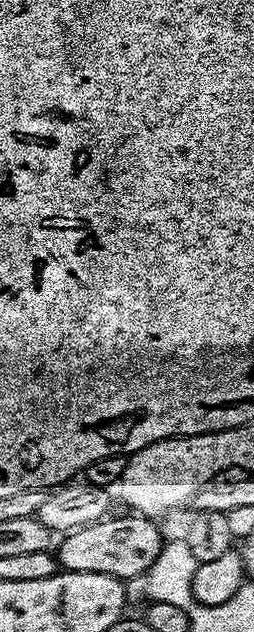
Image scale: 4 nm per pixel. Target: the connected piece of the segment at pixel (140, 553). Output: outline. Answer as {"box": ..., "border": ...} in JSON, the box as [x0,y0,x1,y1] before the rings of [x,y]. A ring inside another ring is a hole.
{"box":[55,515,163,579],"border":[[[110,515],[94,525],[64,534],[55,549],[58,566],[71,573],[94,573],[122,579],[144,577],[161,554],[163,536],[157,526],[160,524],[152,517],[128,516]]]}

